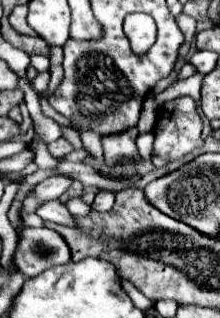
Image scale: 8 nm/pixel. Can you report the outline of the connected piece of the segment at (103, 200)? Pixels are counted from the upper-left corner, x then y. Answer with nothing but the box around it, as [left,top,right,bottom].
[92,190,114,212]

